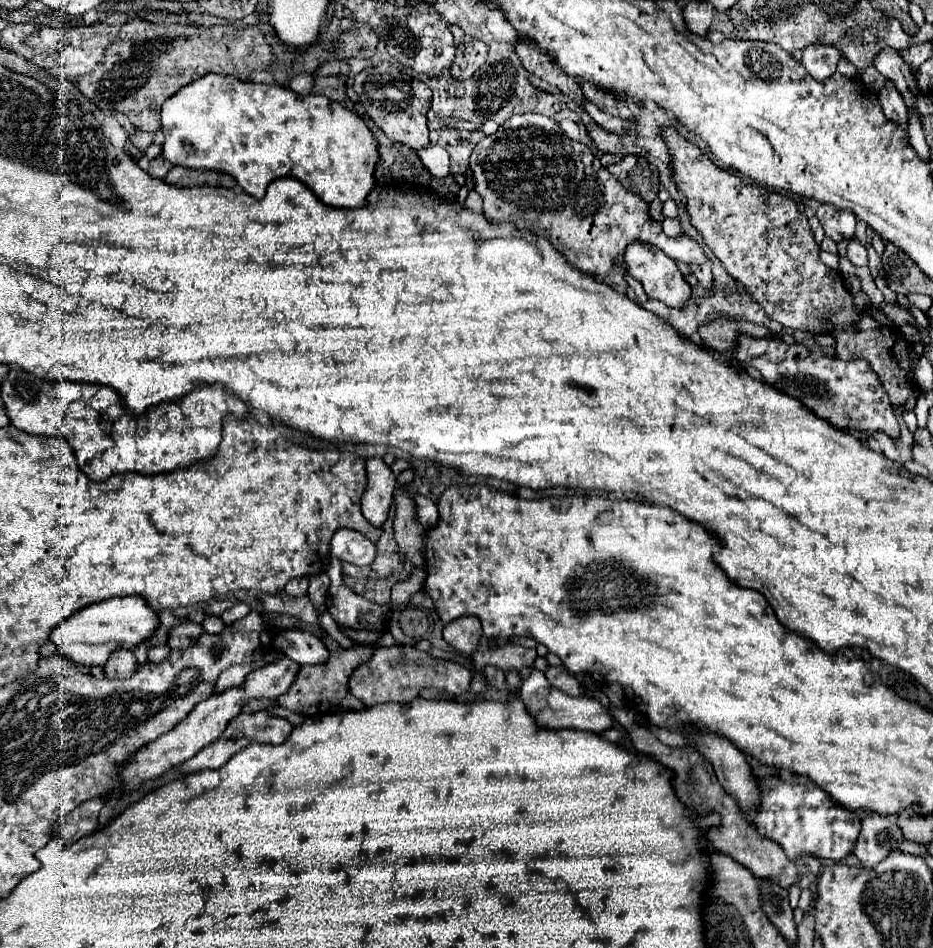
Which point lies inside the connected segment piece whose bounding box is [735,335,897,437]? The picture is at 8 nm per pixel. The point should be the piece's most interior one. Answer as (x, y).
(848, 394)

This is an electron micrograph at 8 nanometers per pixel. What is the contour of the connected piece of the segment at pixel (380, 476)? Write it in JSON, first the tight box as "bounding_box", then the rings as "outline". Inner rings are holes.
{"bounding_box":[361,457,397,529],"outline":[[[381,457],[367,459],[367,479],[367,489],[361,499],[363,515],[373,527],[383,529],[389,517],[389,507],[395,497],[397,481],[393,471],[383,463]]]}

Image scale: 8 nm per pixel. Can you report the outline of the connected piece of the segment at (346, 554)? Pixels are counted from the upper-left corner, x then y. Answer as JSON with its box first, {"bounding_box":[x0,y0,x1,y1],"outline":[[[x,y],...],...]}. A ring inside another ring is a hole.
{"bounding_box":[331,529,375,565],"outline":[[[339,529],[331,541],[331,553],[347,563],[369,565],[375,559],[375,543],[355,529]]]}

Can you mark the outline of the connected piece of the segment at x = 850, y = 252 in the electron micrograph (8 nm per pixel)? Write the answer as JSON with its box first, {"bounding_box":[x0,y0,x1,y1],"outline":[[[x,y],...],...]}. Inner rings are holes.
{"bounding_box":[847,239,867,267],"outline":[[[853,239],[847,247],[847,259],[857,265],[857,267],[863,267],[867,265],[867,251],[865,251],[865,245],[859,241],[859,239]]]}

